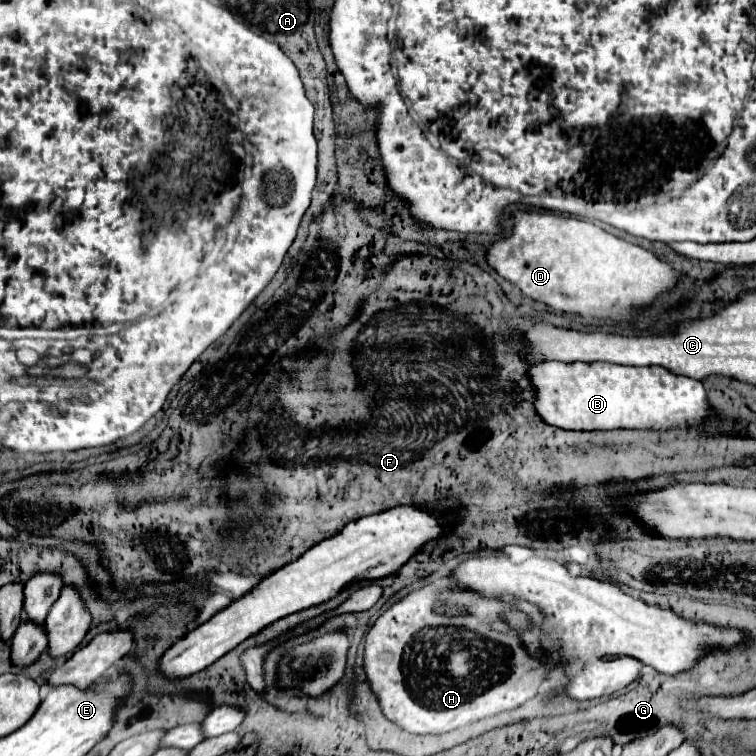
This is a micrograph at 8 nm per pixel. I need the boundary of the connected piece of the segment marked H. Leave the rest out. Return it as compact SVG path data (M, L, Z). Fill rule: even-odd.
M427 585L407 595L401 603L393 605L389 611L385 611L369 631L365 641L365 659L363 659L363 669L367 675L369 689L377 697L383 715L403 731L415 735L447 733L487 717L495 717L503 711L517 709L519 705L537 695L539 683L543 681L545 675L545 669L537 661L531 661L531 657L527 655L525 647L517 637L517 631L523 629L527 621L529 621L527 615L523 611L517 611L509 603L497 599L487 601L485 597L477 597L475 593L467 593L453 587ZM441 599L453 605L465 603L465 607L469 607L473 613L467 617L449 617L449 619L437 617L433 615L433 603ZM499 615L507 617L507 623L513 629L511 633L503 635L489 629L489 623Z

